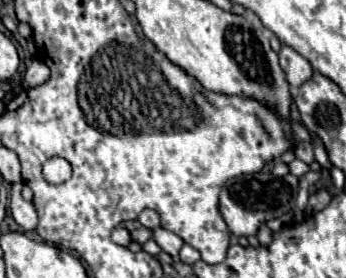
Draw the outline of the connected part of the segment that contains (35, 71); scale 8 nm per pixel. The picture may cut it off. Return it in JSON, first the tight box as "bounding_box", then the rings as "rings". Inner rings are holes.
{"bounding_box":[23,59,49,89],"rings":[[[33,59],[33,63],[25,71],[23,87],[29,89],[29,87],[35,87],[35,85],[41,85],[41,83],[45,83],[45,79],[49,79],[49,67],[43,61]]]}

